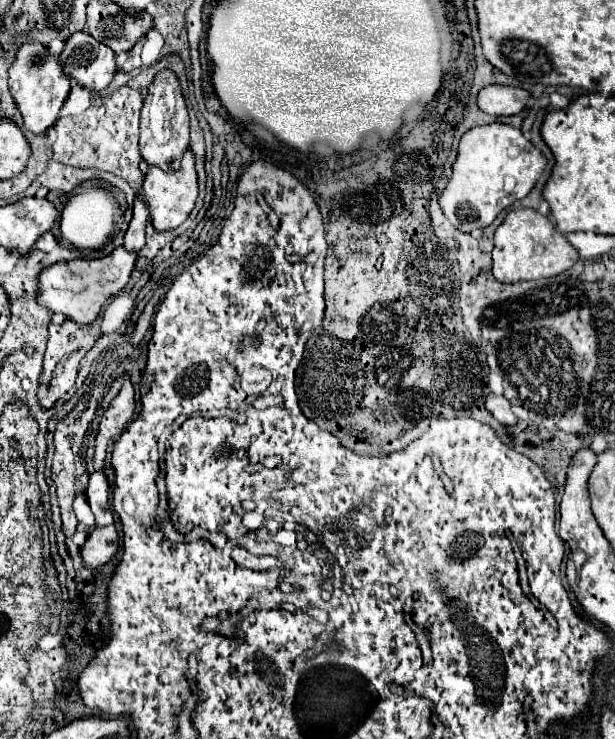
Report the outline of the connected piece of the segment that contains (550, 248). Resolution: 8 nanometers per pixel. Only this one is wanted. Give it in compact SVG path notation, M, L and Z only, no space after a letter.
M517 208L509 212L503 224L495 230L493 248L493 276L501 282L521 282L557 276L579 260L579 252L567 242L567 238L555 230L547 216L541 216L533 208Z

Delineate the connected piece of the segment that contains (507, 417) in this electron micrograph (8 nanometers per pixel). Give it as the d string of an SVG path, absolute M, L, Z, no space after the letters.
M489 394L487 400L485 400L485 408L487 408L503 426L513 426L513 424L517 424L517 418L515 418L515 414L513 414L511 408L509 408L509 400L507 400L507 398Z

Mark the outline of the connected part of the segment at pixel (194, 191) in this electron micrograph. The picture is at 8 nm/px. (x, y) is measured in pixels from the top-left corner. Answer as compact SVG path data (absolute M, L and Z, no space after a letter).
M187 148L179 170L165 172L157 166L149 166L145 182L143 182L143 192L141 192L143 200L149 204L151 222L161 232L163 230L173 230L189 218L191 210L195 208L197 194L199 194L199 188L197 188L197 172L195 172L195 154L193 154L191 148Z

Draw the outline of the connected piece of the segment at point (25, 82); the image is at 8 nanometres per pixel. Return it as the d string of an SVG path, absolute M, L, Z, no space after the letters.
M25 42L19 46L17 56L9 66L9 90L23 114L25 128L39 134L57 122L59 110L71 90L71 78L63 72L59 56L51 56L39 42Z

